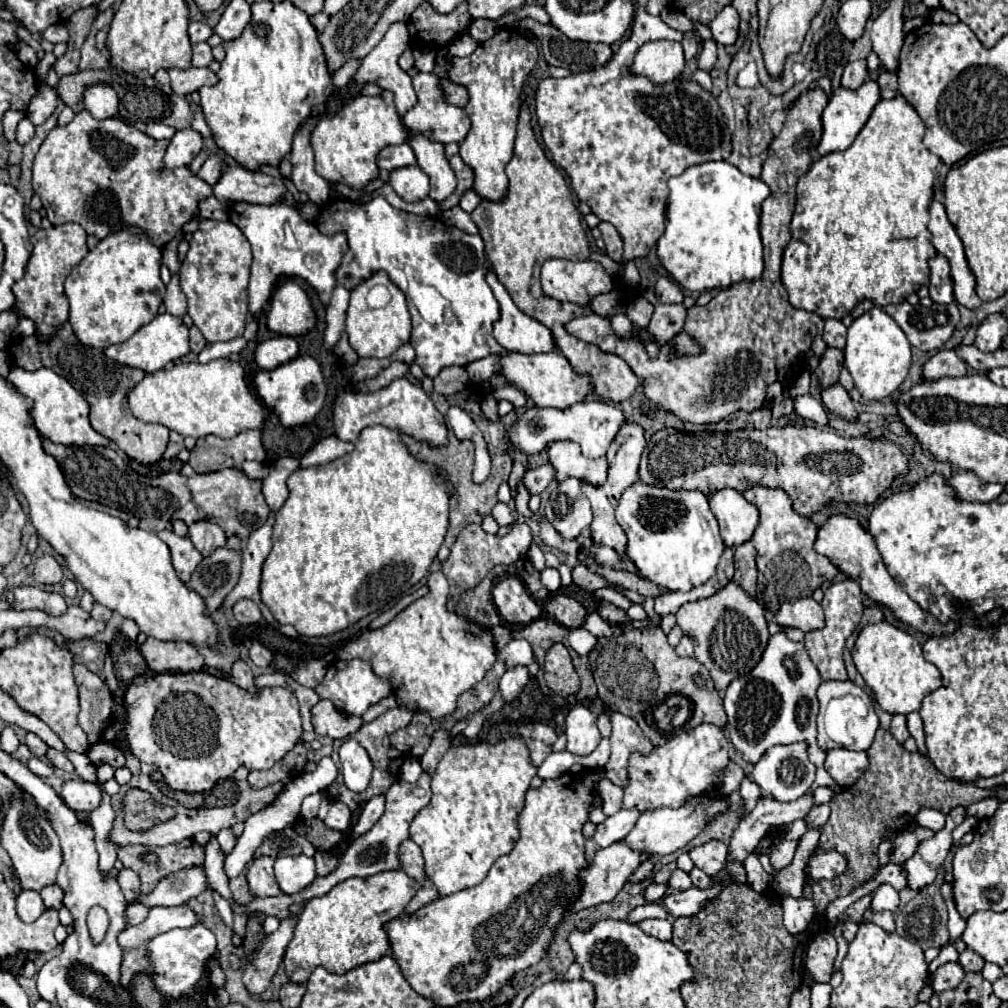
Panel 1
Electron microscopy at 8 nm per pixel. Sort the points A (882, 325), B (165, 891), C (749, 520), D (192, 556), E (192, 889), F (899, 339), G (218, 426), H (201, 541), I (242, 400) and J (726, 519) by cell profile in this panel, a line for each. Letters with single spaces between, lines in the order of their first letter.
A F
B E
C J
D
G I
H

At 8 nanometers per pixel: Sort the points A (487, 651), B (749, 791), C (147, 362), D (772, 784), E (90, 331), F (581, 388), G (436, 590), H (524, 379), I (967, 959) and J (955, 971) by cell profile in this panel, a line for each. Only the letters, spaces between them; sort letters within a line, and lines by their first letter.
A G
B
C
D
E
F H
I
J

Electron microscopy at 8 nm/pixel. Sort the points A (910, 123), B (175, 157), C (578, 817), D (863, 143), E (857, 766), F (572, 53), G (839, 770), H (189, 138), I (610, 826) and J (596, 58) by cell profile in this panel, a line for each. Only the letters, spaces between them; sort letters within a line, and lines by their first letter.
A D
B H
C
E G
F J
I

